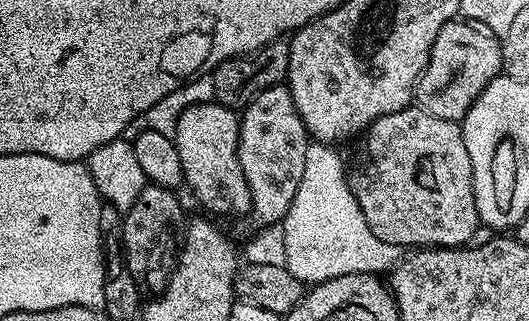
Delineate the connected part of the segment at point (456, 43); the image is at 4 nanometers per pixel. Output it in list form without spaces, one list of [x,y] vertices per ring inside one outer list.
[[[459,16],[444,24],[440,36],[436,36],[436,44],[418,81],[417,105],[440,120],[461,123],[480,92],[502,73],[501,37],[494,34],[492,28]]]

